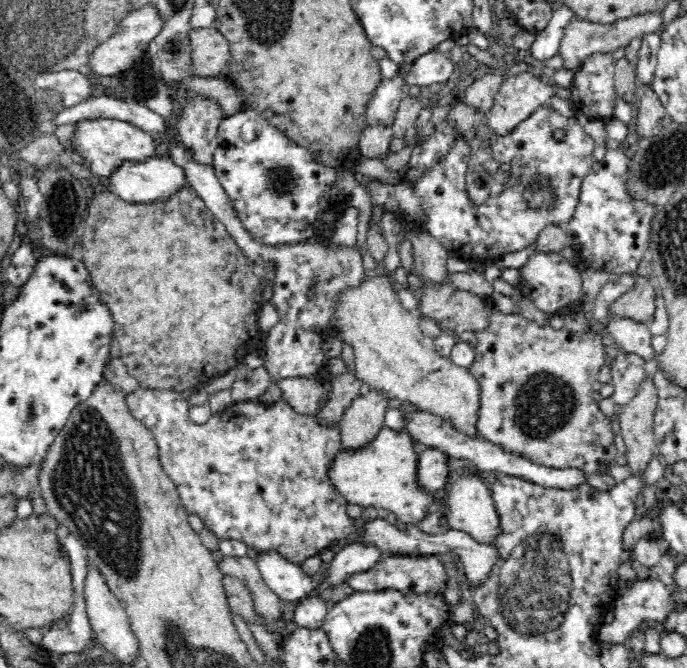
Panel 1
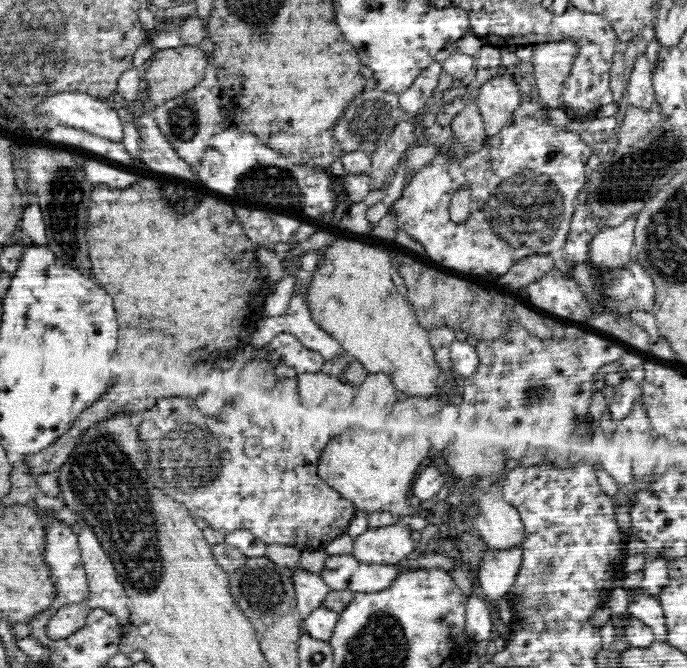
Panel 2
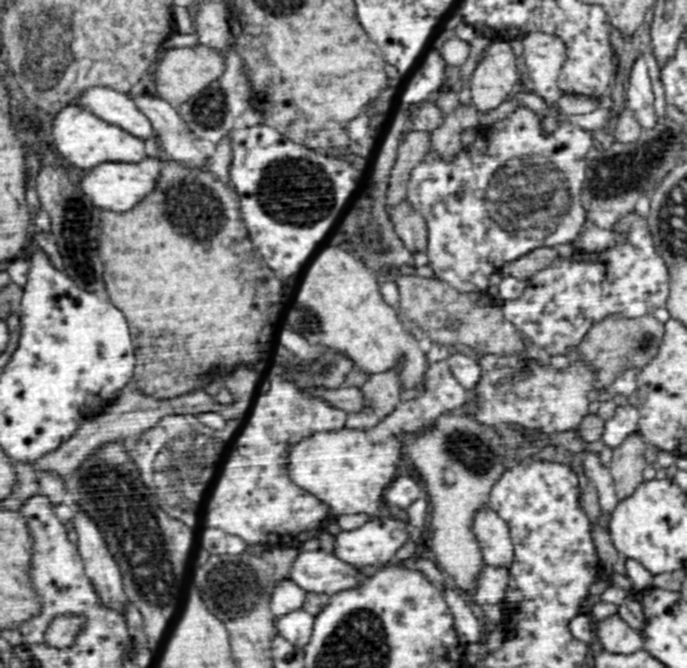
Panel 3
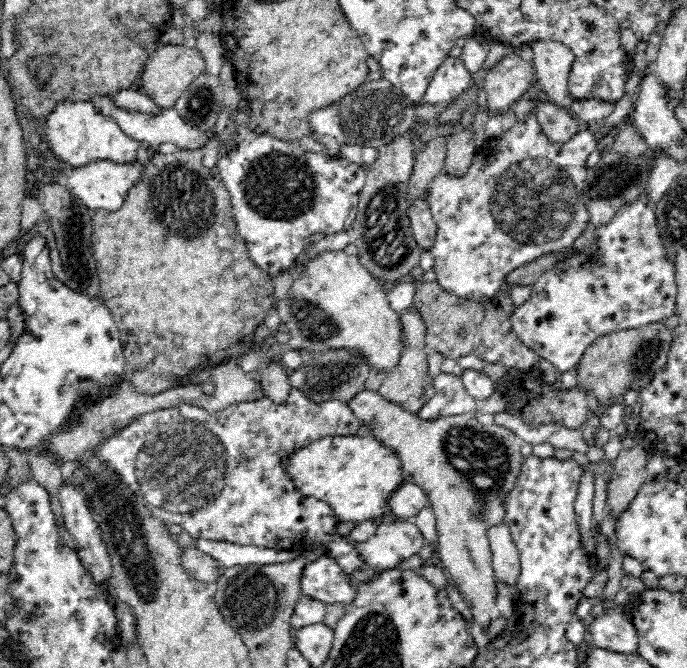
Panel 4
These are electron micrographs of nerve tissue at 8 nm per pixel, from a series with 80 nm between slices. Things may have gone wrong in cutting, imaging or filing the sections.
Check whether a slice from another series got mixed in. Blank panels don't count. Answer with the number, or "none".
none

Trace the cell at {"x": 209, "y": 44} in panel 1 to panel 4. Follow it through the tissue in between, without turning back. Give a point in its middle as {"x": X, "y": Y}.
{"x": 169, "y": 71}

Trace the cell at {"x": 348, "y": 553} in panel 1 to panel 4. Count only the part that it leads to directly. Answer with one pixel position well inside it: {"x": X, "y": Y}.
{"x": 395, "y": 542}

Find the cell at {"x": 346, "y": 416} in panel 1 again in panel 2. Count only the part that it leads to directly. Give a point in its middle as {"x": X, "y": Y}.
{"x": 374, "y": 401}

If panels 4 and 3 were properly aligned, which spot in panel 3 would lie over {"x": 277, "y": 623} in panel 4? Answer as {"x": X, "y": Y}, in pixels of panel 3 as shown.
{"x": 257, "y": 614}

